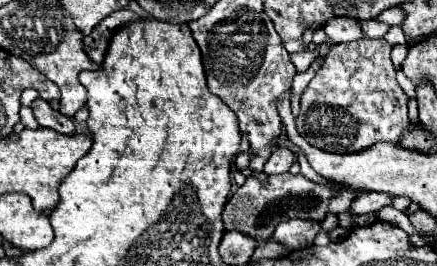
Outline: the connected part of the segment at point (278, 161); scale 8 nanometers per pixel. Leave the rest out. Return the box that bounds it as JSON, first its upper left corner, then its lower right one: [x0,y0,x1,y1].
[264,148,294,174]

